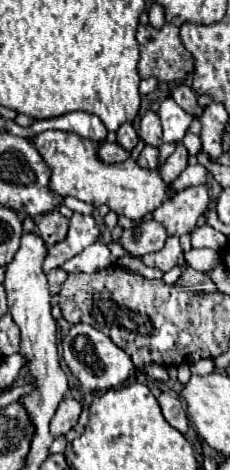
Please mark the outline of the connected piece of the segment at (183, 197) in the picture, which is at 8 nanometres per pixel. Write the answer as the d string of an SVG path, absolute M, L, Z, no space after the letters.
M205 185L187 187L177 193L169 203L163 203L153 211L153 219L167 229L167 235L185 235L191 233L197 225L197 219L209 205L209 191Z

